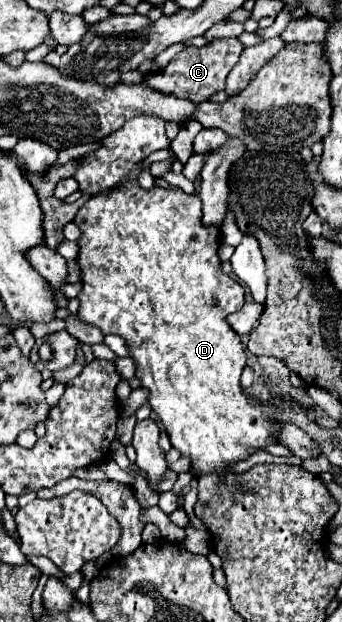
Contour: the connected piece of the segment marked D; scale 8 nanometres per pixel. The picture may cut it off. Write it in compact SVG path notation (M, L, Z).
M122 181L118 187L96 193L94 197L90 197L80 211L74 217L76 227L82 231L80 239L76 241L80 251L78 251L78 267L80 267L80 275L82 275L82 291L78 293L78 301L80 301L80 309L78 309L78 317L82 317L82 321L94 327L98 327L102 333L114 333L120 335L130 351L130 357L136 365L136 377L140 379L140 385L144 389L150 391L148 395L148 403L152 405L156 417L164 423L170 443L180 449L182 455L192 457L192 467L198 469L198 473L214 473L214 471L230 471L228 465L240 459L248 457L248 449L256 447L262 449L270 443L276 443L276 439L268 433L276 407L262 403L262 401L254 401L250 397L246 397L242 393L240 387L240 373L242 373L242 365L246 365L246 355L244 355L244 347L240 343L240 335L234 333L230 329L230 325L226 323L226 317L234 311L238 311L244 305L244 287L234 281L232 277L228 277L222 267L220 267L220 259L218 259L218 247L222 243L220 239L220 231L216 227L206 227L202 223L202 203L198 195L186 195L182 189L178 187L152 187L150 191L142 189L138 185L138 181Z

